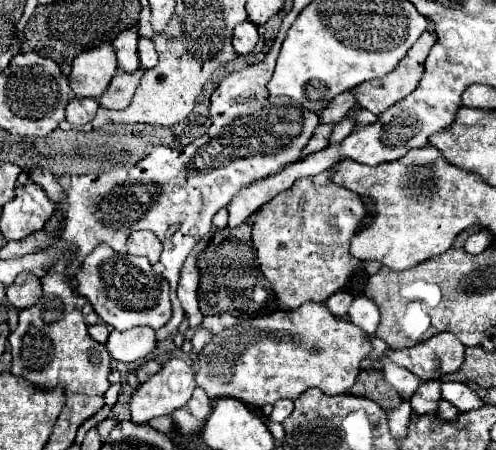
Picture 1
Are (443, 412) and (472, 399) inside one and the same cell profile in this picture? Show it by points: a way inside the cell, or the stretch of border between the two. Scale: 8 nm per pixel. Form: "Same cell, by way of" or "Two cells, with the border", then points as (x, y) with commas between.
Two cells, with the border (441, 399), (447, 400), (449, 403), (452, 403), (461, 413)

